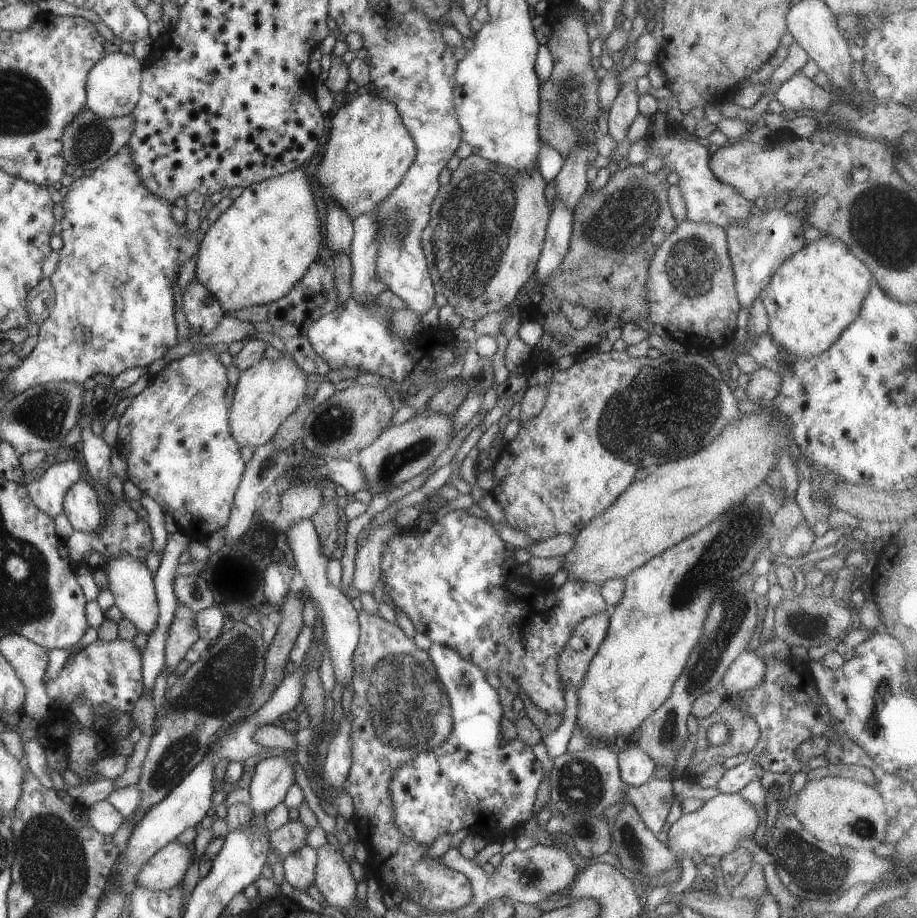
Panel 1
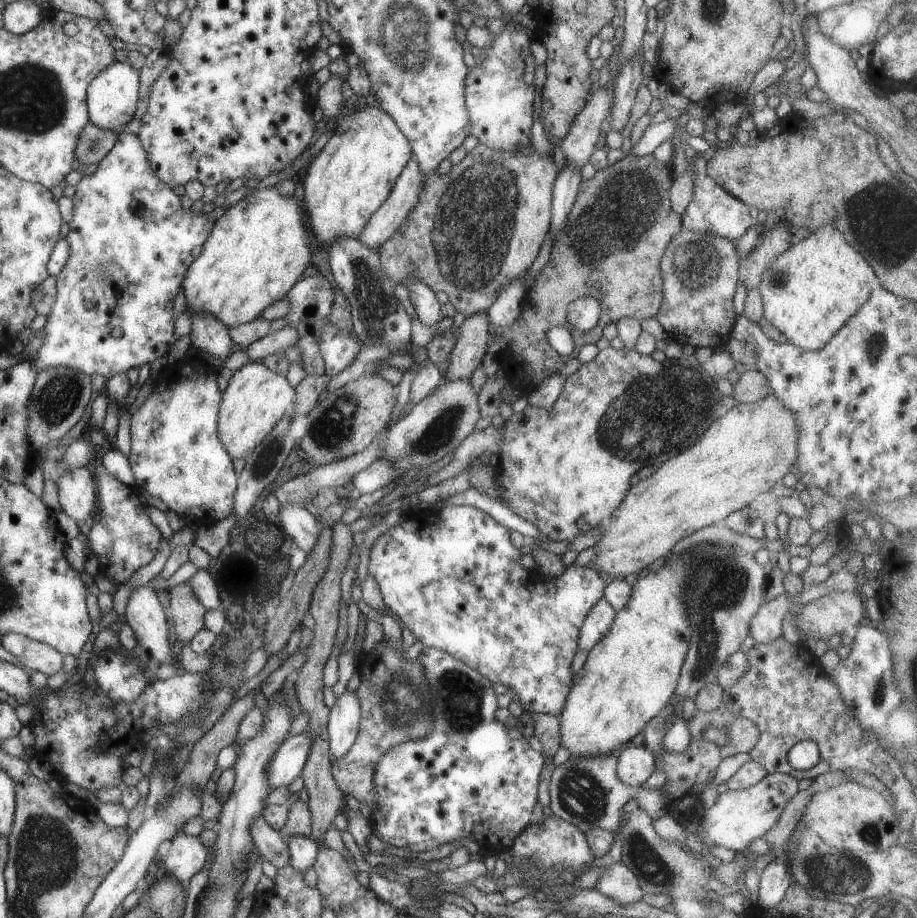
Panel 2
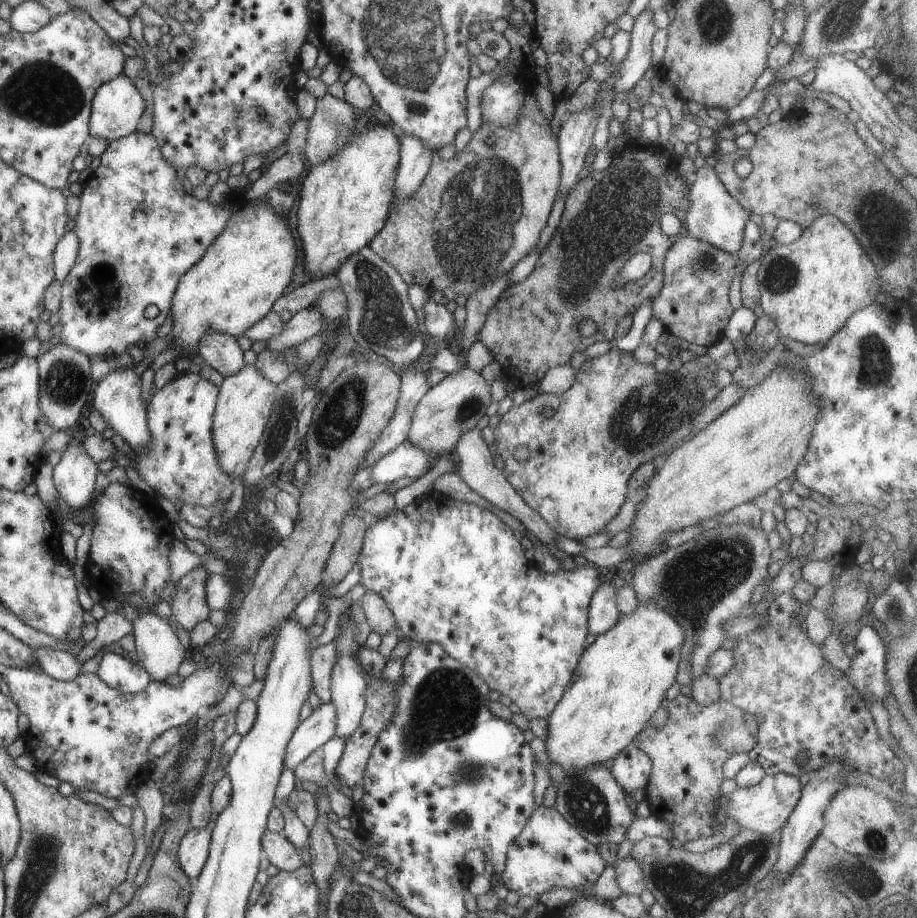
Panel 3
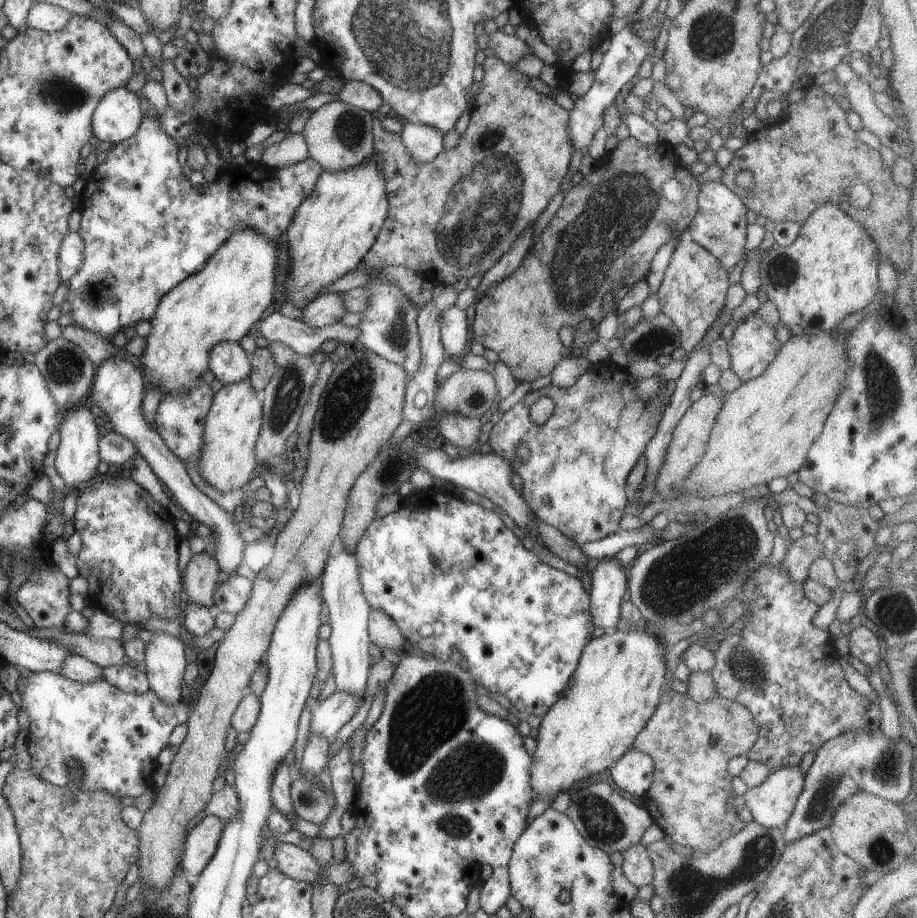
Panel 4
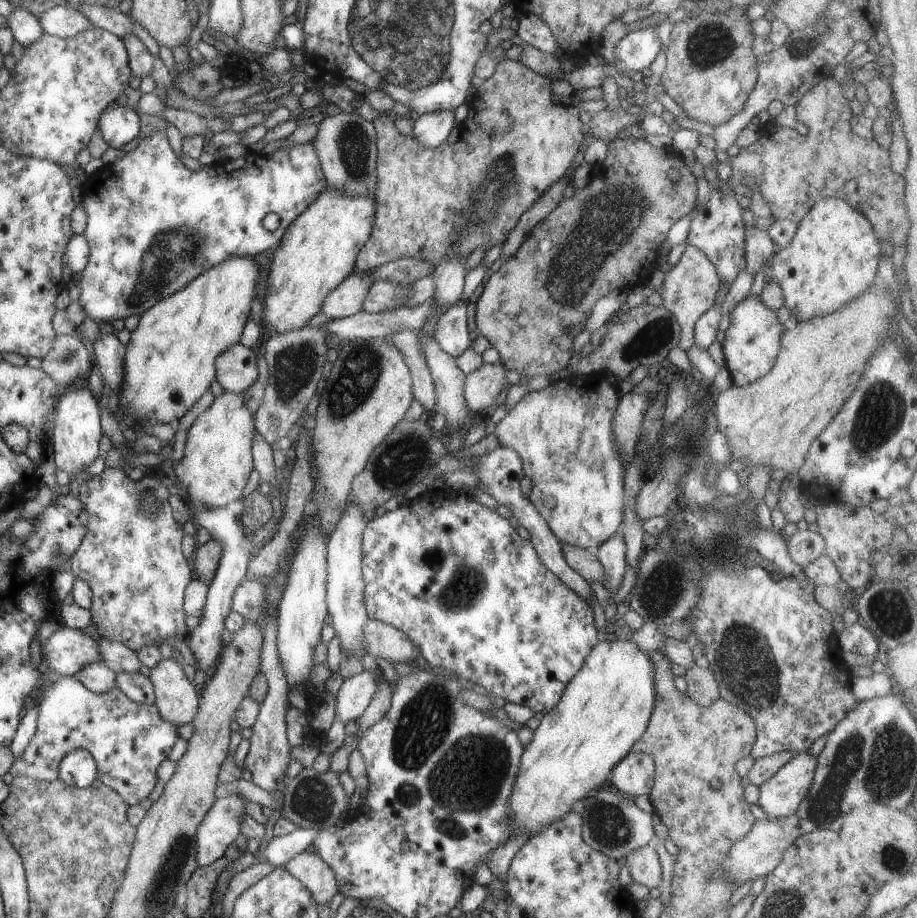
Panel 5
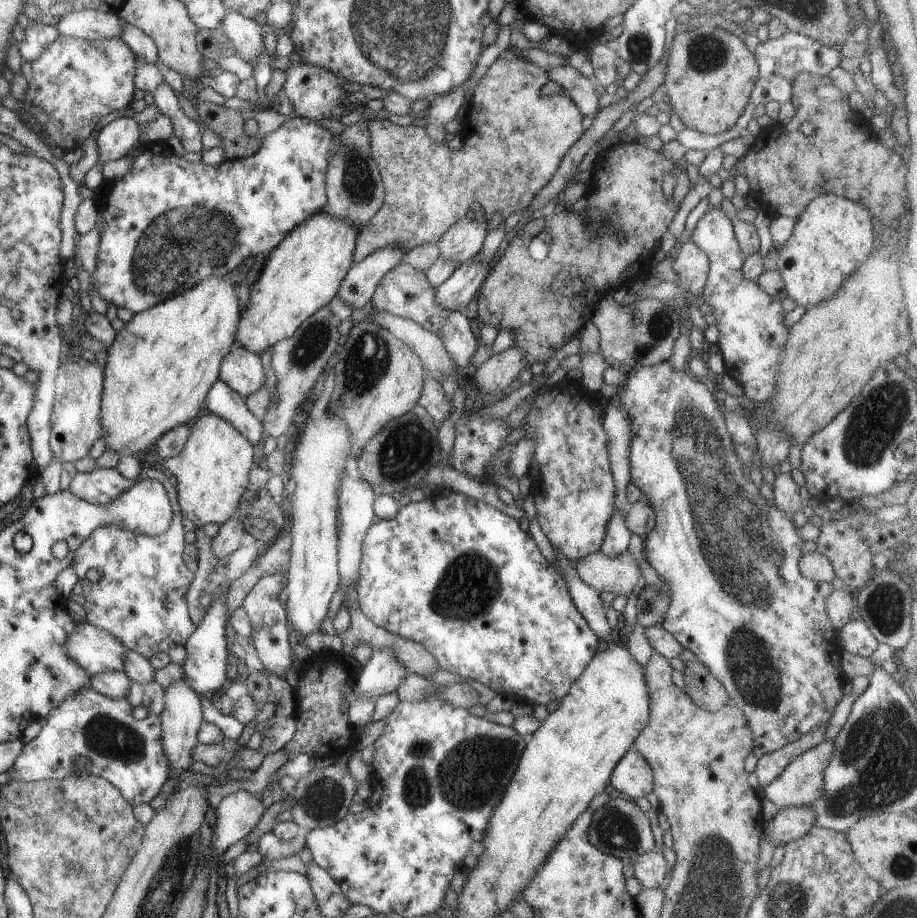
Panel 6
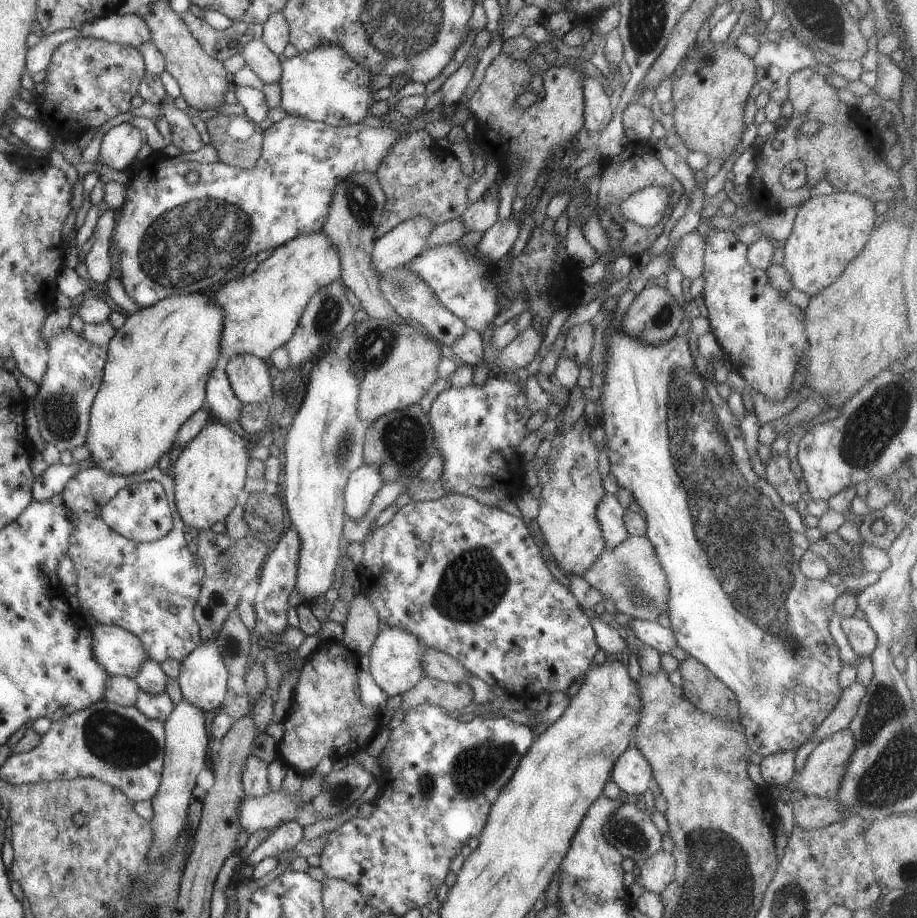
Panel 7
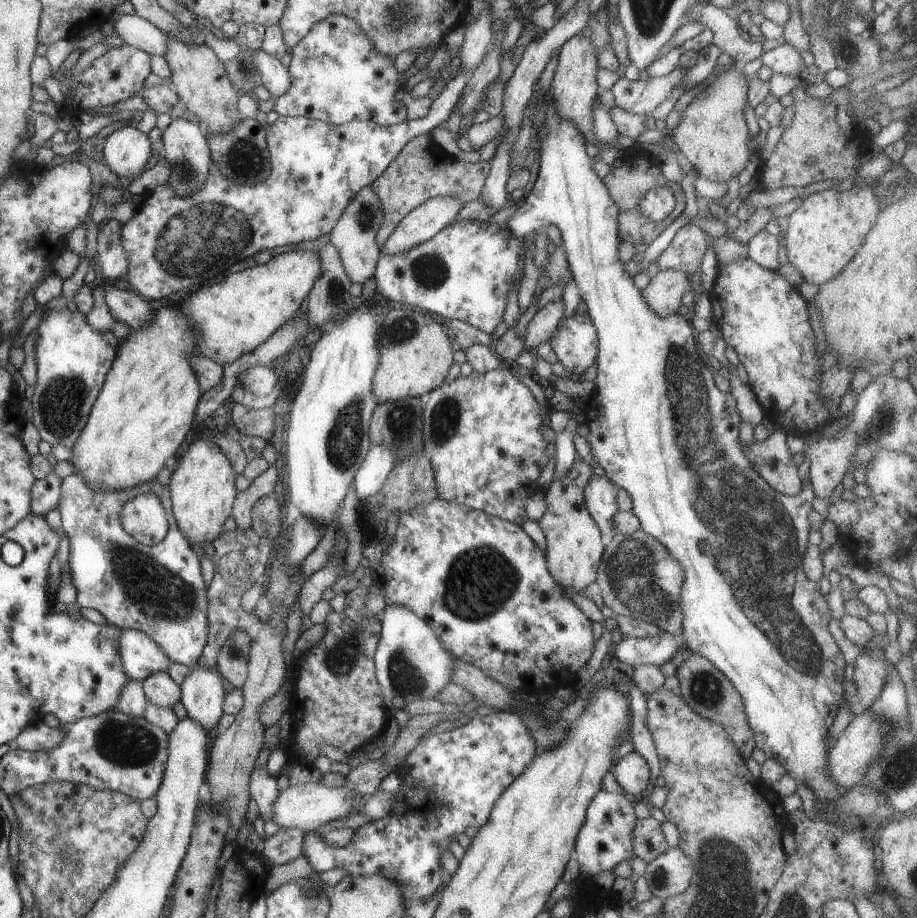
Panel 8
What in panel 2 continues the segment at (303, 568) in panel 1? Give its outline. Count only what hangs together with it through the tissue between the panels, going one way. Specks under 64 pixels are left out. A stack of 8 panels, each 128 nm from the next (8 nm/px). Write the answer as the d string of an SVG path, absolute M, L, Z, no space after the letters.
M299 504L280 506L278 517L285 537L289 536L298 548L309 553L320 531L314 517Z

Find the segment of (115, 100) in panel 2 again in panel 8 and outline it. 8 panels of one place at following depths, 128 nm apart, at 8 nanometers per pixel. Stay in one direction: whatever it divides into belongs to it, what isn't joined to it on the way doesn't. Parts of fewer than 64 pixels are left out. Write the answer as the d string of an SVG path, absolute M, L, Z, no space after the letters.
M132 125L119 127L110 132L105 138L103 146L99 150L101 161L103 161L111 172L119 178L136 178L137 173L143 172L143 169L151 157L150 142L147 140L147 134L139 131Z

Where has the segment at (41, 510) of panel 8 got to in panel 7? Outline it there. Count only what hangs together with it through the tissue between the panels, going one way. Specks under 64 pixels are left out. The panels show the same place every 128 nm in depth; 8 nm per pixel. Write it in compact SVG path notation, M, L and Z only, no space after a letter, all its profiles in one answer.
M77 463L48 465L33 484L33 502L47 502L51 496L62 491L64 484L77 473Z

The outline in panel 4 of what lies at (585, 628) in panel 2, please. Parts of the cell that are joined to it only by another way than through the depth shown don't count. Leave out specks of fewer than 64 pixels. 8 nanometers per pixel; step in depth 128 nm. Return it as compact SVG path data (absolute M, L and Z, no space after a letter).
M602 557L597 562L589 590L589 614L594 628L607 632L615 628L620 618L620 604L627 586L627 576L622 565L612 557Z

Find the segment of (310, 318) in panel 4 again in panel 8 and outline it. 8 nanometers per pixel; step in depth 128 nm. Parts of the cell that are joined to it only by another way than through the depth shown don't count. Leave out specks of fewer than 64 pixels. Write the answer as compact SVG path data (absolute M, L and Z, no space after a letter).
M435 196L422 202L395 225L380 251L391 256L429 240L453 220L462 206L453 196Z

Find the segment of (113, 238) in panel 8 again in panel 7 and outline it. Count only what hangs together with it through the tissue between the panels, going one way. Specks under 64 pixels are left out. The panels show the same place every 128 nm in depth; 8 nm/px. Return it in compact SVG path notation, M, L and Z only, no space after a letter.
M113 209L105 210L98 216L93 232L93 242L87 254L85 254L85 266L87 266L88 278L94 283L104 285L111 272L111 262L109 261L110 232L113 228Z

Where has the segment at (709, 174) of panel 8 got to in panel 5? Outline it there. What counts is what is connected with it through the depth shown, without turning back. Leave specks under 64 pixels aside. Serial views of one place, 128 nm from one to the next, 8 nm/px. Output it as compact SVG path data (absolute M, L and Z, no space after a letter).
M731 7L722 16L719 12L691 11L687 20L673 24L666 46L665 70L661 74L660 84L664 93L681 107L687 118L721 126L743 108L749 92L753 90L757 78L756 51L751 47L754 35L749 30L750 20L745 16L745 8Z

